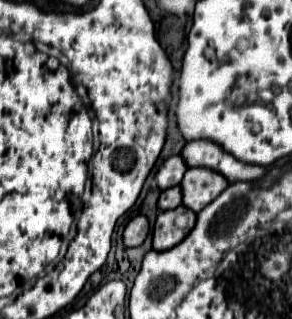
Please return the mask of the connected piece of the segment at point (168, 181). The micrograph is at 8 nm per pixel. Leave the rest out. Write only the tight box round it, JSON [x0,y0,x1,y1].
[155,155,187,191]

